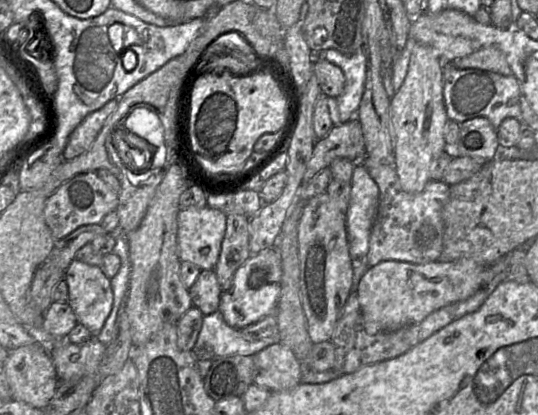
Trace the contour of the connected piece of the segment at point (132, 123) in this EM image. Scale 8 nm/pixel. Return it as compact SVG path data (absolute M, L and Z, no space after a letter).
M137 105L132 108L124 118L124 126L152 145L157 134L163 134L164 130L159 112L147 105Z

